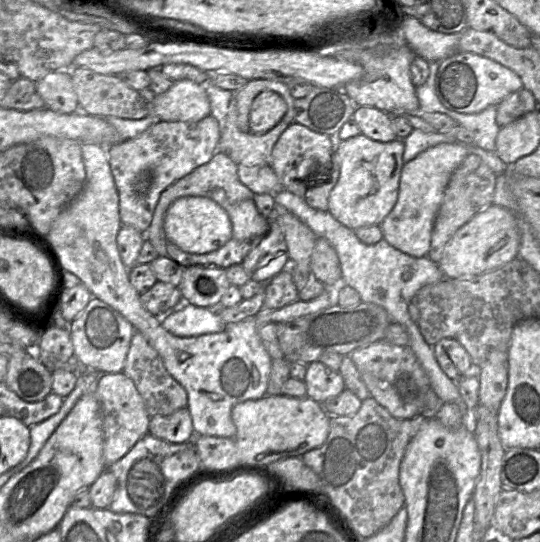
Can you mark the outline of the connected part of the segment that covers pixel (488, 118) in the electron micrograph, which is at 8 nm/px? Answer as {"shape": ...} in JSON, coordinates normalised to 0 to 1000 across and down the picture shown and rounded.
{"shape":[[[909,194],[887,208],[859,210],[824,199],[824,210],[861,234],[876,251],[876,269],[919,280],[919,255],[924,231],[919,225],[920,196]]]}

